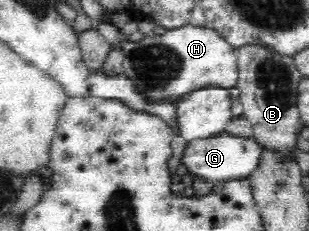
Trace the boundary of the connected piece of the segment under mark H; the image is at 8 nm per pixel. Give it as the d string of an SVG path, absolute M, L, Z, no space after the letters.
M185 24L169 28L162 35L150 33L138 42L123 37L119 45L125 52L123 72L136 81L146 97L173 97L179 101L181 95L203 86L219 85L223 89L237 86L239 68L235 46L216 29Z

